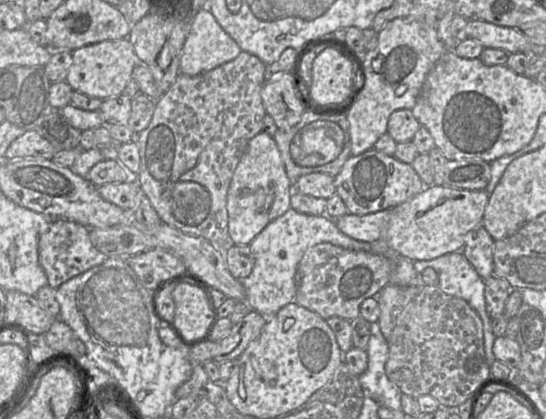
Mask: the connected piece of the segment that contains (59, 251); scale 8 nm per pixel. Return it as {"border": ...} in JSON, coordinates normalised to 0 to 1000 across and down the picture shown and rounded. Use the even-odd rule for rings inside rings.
{"border":[[[97,523],[81,539],[71,561],[70,616],[86,659],[88,680],[104,690],[130,663],[187,630],[196,613],[170,587],[163,544],[134,527]]]}

